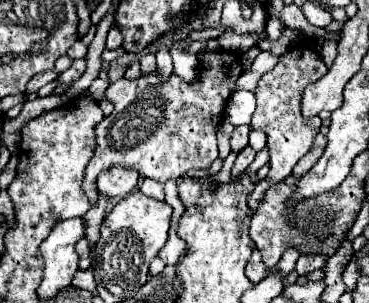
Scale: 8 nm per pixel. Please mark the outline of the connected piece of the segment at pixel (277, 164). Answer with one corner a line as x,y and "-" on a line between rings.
300,40
286,54
280,56
278,64
270,72
266,72
260,78
258,86
254,88
256,112
252,116
250,126
254,130
262,130
268,138
270,172
268,172
266,180
270,182
270,186
276,182
282,182
286,176
290,176
294,164
310,150
310,144
322,126
318,116
306,118
302,114
300,96
308,84
320,80
324,74
326,74
326,66
324,66
314,42
312,40

